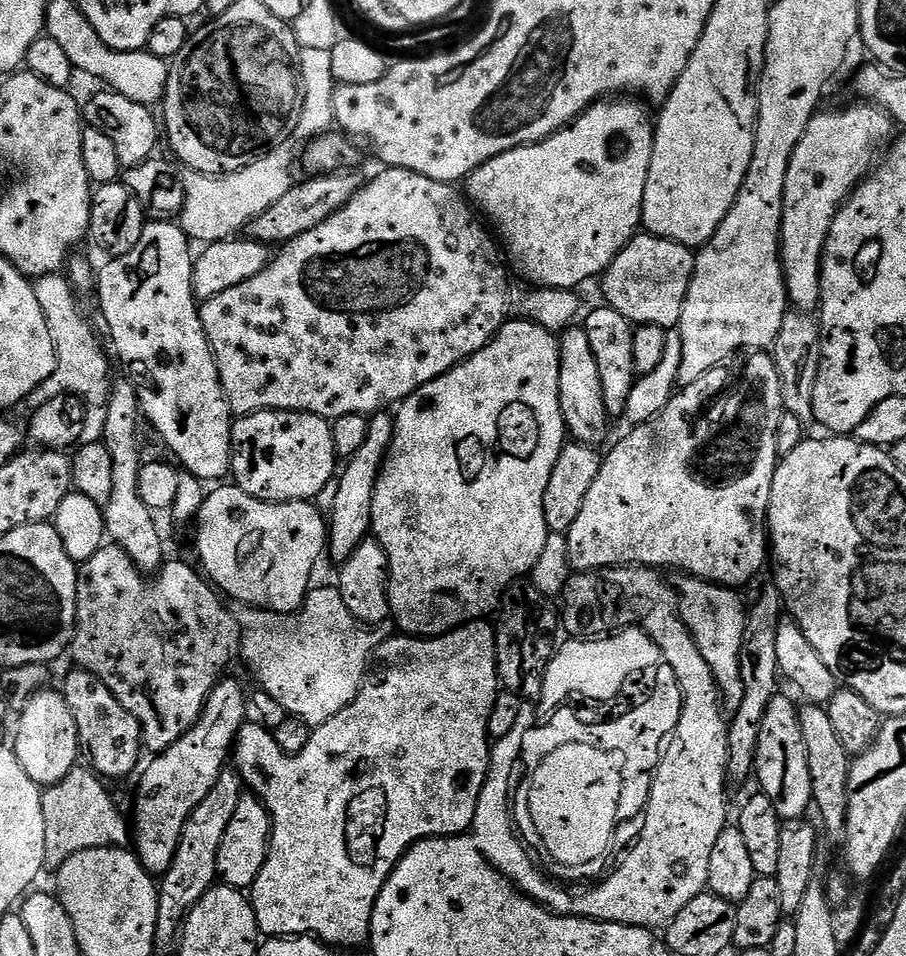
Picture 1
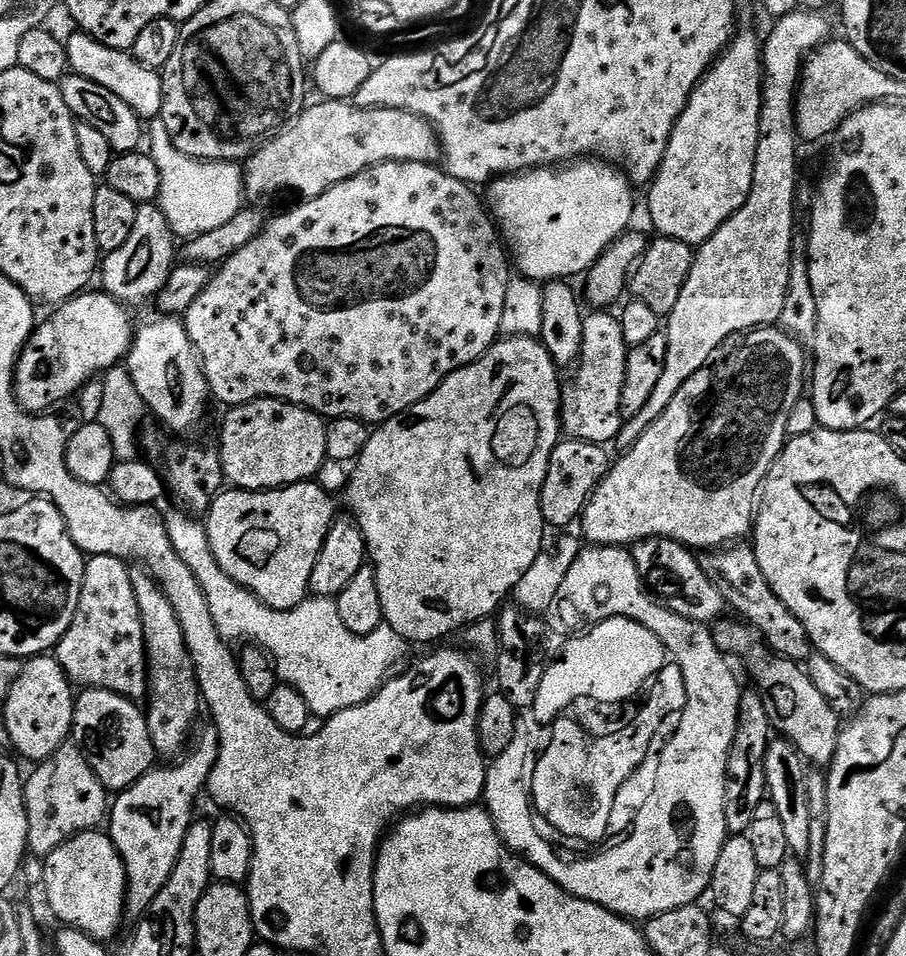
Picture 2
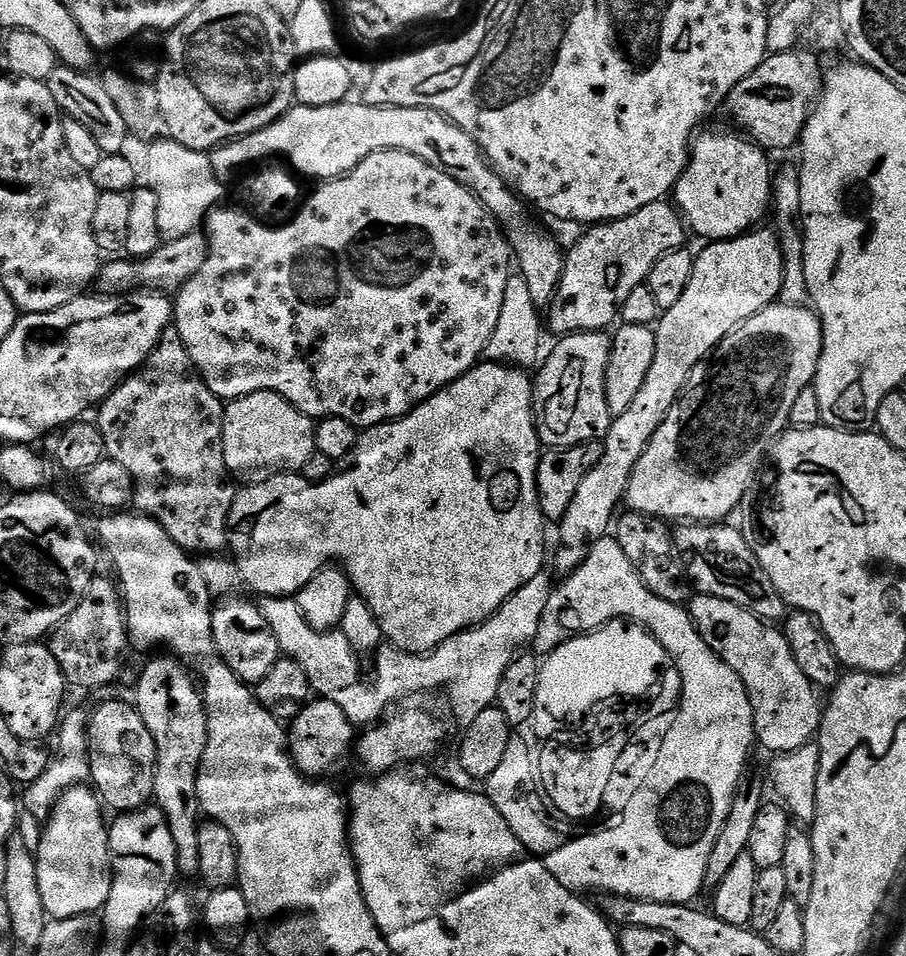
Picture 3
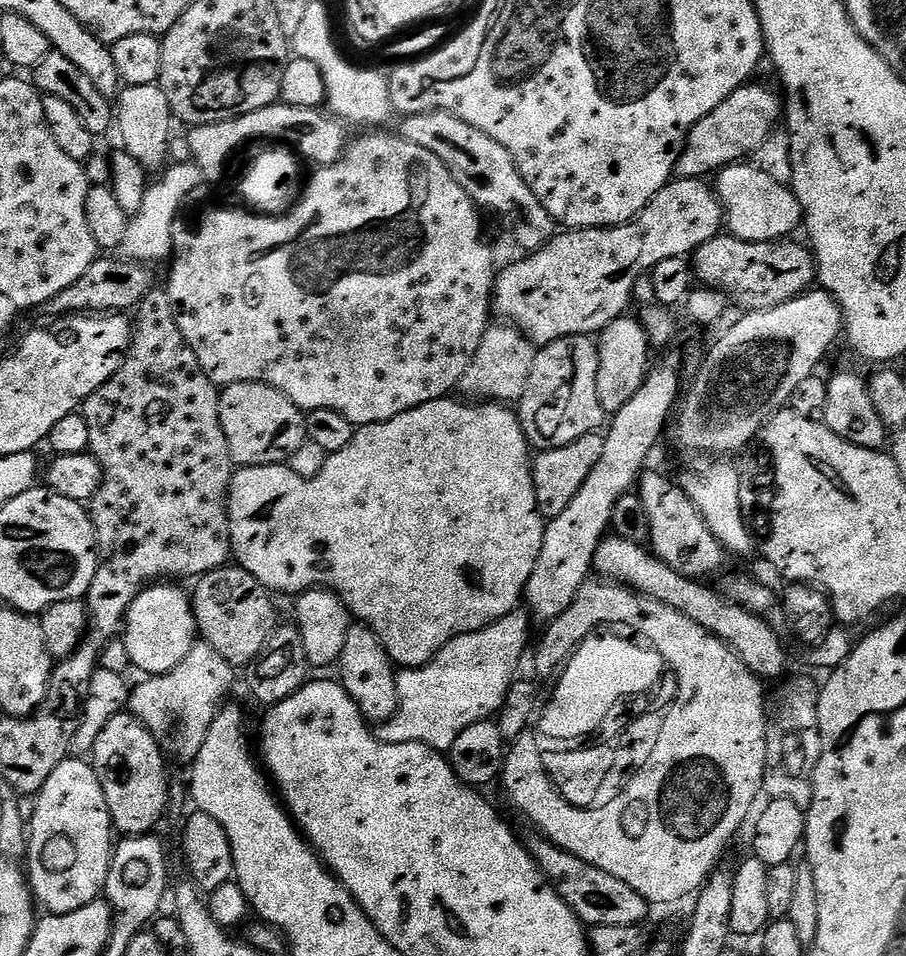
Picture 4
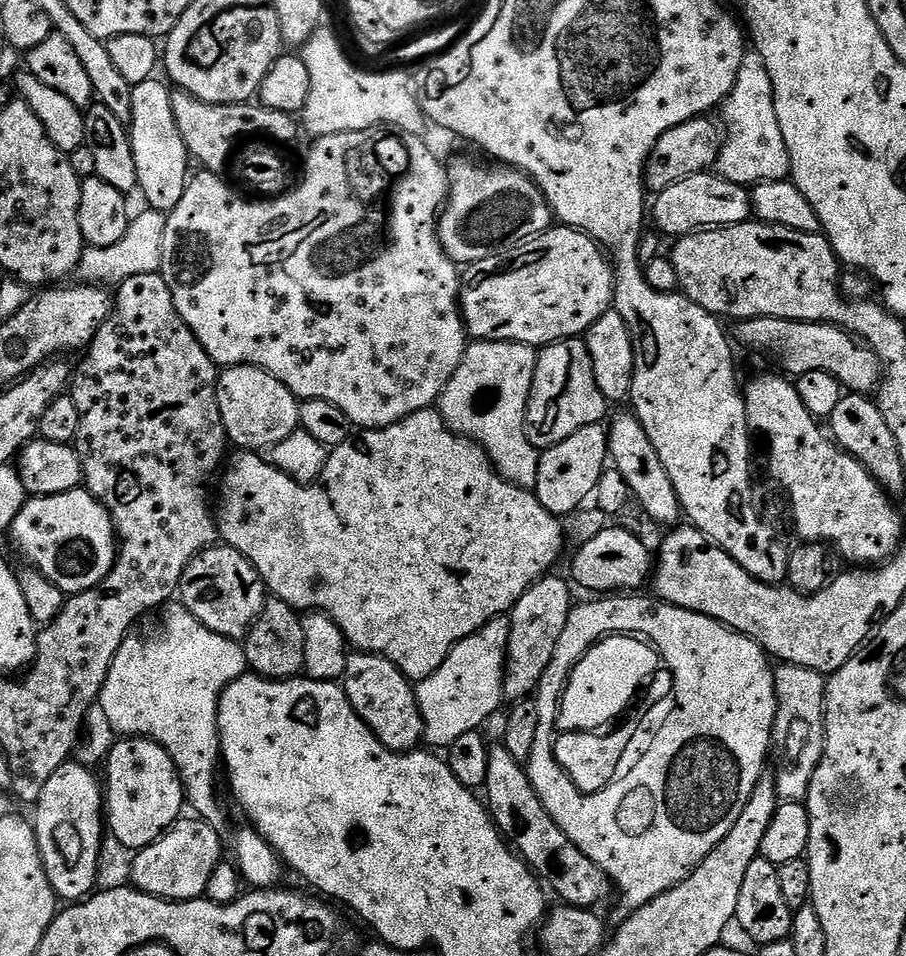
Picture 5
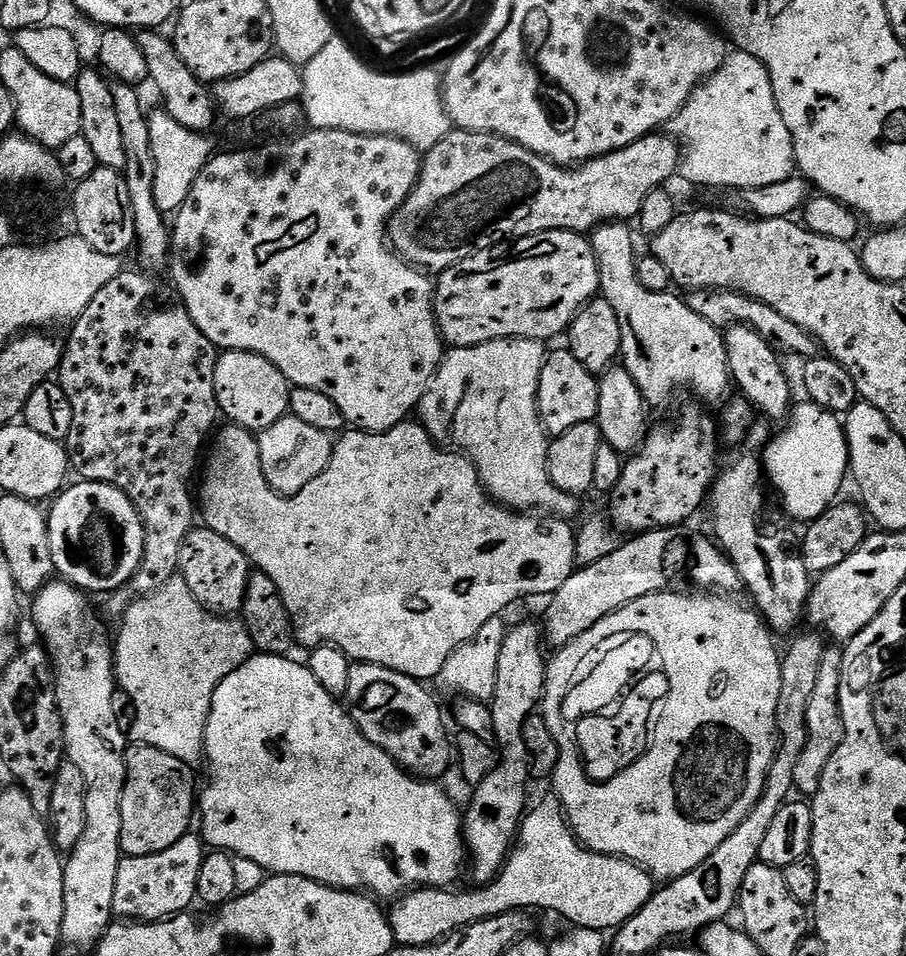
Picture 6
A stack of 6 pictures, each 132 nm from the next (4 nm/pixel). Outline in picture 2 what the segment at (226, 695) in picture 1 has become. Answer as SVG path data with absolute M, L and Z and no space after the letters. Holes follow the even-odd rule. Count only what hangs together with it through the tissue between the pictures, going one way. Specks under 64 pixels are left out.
M208 726L198 736L194 747L179 762L169 763L172 764L169 768L153 767L151 772L134 782L134 786L124 789L111 801L112 825L106 828L106 832L111 836L126 870L128 893L124 899L124 910L129 921L136 922L144 917L154 898L158 898L162 886L166 886L178 862L178 850L182 850L182 838L186 838L186 830L194 823L192 807L200 792L202 796L205 791L208 775L212 773L220 749L215 727Z

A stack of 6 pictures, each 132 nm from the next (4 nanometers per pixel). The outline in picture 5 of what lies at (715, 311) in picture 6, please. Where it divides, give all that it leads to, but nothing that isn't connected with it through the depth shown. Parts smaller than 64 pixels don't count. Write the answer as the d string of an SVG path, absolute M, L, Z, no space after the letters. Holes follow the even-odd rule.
M755 316L752 320L739 321L735 328L737 345L745 344L756 352L773 356L789 377L822 370L822 374L830 374L830 378L840 383L841 389L852 394L872 394L879 385L882 369L874 350L851 332L845 332L839 324L810 324L806 320Z

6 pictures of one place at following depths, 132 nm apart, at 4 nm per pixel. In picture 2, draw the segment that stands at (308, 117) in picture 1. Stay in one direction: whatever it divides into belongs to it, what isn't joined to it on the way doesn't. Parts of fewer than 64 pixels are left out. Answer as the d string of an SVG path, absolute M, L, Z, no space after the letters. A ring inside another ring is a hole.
M159 118L147 125L146 136L152 139L150 155L162 176L158 206L164 211L173 236L191 238L206 234L206 230L218 230L218 226L230 222L230 218L240 212L246 193L244 174L239 163L195 160L182 154L182 150L174 146L163 120Z

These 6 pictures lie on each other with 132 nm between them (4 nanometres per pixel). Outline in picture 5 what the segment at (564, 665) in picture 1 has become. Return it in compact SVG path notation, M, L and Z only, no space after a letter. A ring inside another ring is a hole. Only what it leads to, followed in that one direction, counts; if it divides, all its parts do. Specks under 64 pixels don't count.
M627 634L605 636L600 643L593 644L592 649L572 669L572 676L568 679L568 685L564 688L564 696L560 702L563 725L569 728L592 727L593 722L612 720L618 715L620 708L624 707L624 702L628 700L636 684L652 671L652 665L660 668L661 664L659 652L647 640Z

